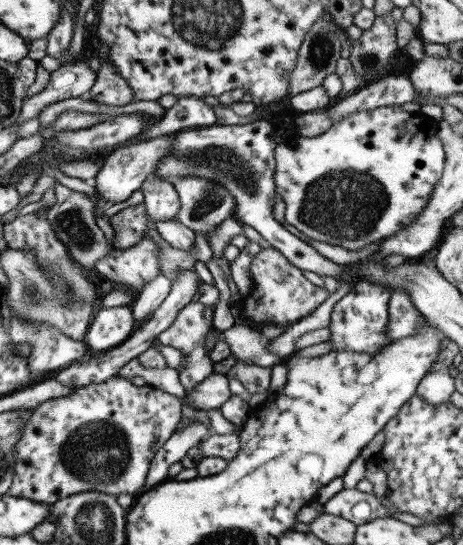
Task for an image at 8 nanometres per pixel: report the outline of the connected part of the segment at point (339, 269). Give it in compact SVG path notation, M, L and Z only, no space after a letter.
M259 119L244 125L215 124L204 128L185 129L174 134L171 151L156 165L151 176L158 175L171 184L178 177L188 175L220 183L235 200L232 215L241 224L249 225L258 231L259 235L268 241L269 247L278 249L295 267L317 273L322 278L331 276L337 281L353 279L346 273L347 265L325 258L311 244L291 234L283 224L273 218L276 160L272 137L271 123Z

